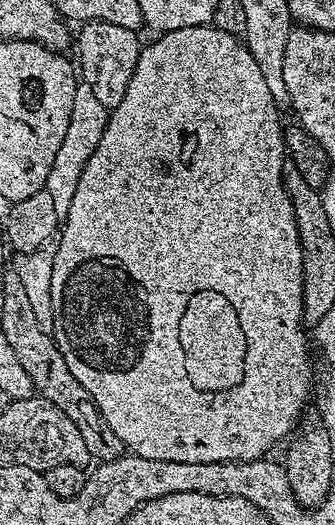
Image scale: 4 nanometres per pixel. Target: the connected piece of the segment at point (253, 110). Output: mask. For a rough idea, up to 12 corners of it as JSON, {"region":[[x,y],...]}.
{"region":[[143,47],[52,262],[158,368],[133,455],[260,460],[307,411],[304,258],[256,58]]}

